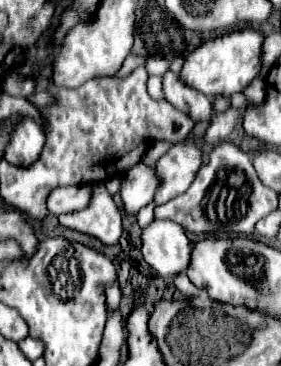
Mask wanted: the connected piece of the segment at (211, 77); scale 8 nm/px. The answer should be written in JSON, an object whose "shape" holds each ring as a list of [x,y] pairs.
{"shape":[[[244,27],[238,31],[230,31],[226,35],[214,37],[210,41],[204,41],[200,47],[196,47],[182,67],[182,81],[198,91],[202,91],[208,97],[214,95],[234,95],[242,93],[252,79],[262,69],[262,45],[264,45],[264,33],[254,27]]]}

